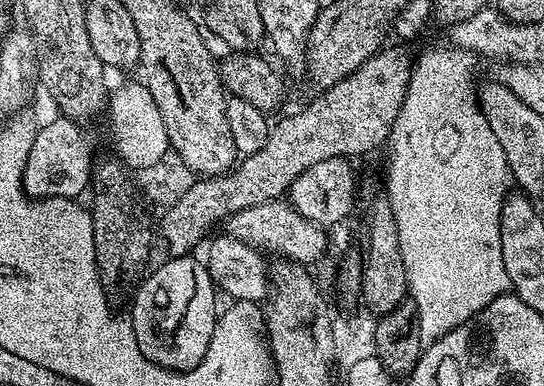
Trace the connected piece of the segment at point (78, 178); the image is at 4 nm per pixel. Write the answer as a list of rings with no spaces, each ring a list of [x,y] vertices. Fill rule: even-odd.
[[[63,115],[57,118],[37,128],[28,160],[25,162],[22,187],[34,200],[77,198],[85,187],[87,190],[92,179],[94,160],[92,161],[92,143],[87,133],[81,131],[81,124],[77,120],[68,119]]]

